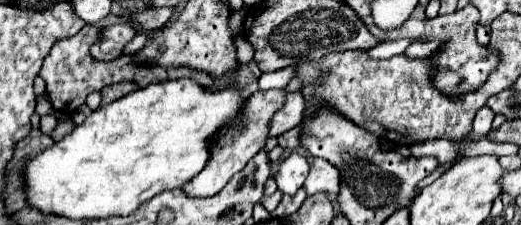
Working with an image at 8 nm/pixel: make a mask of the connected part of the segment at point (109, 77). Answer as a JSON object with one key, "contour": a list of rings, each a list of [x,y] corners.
{"contour":[[[85,24],[85,27],[77,35],[59,39],[51,47],[47,59],[43,61],[43,67],[41,67],[39,75],[47,83],[47,95],[49,95],[51,105],[55,107],[55,111],[71,115],[71,113],[77,111],[77,107],[81,107],[85,103],[89,93],[101,91],[103,87],[119,83],[119,81],[133,81],[141,89],[151,85],[153,81],[167,81],[167,71],[163,67],[159,67],[159,65],[151,65],[151,67],[133,65],[133,61],[131,61],[133,57],[131,55],[125,55],[125,57],[121,57],[117,61],[111,61],[111,63],[99,63],[99,61],[91,59],[90,48],[95,41],[99,41],[101,29]]]}

